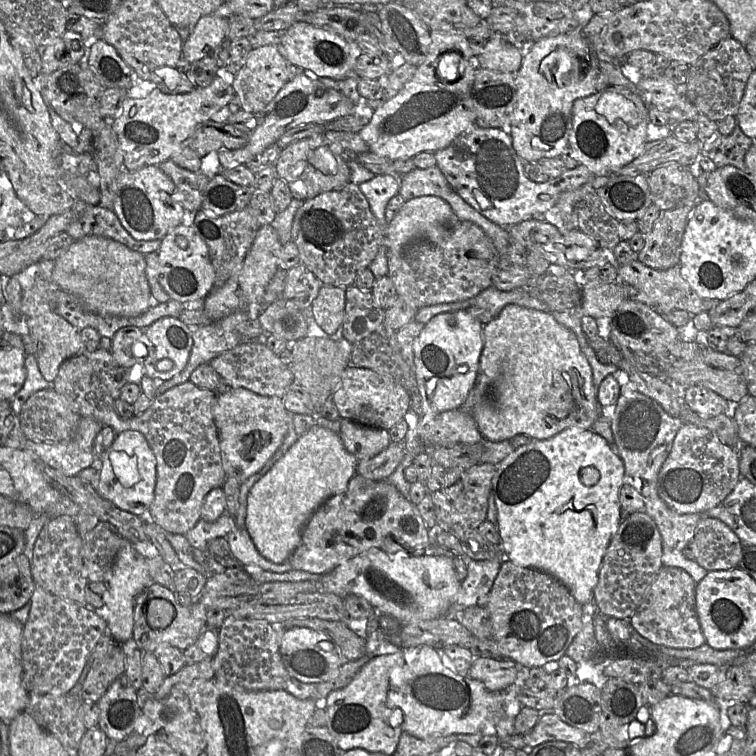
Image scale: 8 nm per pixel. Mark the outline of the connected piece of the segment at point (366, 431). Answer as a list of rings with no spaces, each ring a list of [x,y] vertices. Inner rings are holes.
[[[347,418],[340,419],[340,437],[346,450],[358,461],[376,456],[391,443],[388,430],[364,426]]]

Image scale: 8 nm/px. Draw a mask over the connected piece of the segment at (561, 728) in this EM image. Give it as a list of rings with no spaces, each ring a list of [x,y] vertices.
[[[541,713],[537,724],[523,739],[527,749],[548,741],[564,741],[583,750],[588,747],[589,734],[563,722],[554,713]]]

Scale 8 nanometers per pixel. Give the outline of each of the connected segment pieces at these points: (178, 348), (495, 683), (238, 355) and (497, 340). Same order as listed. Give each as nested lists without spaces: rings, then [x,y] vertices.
[[[165,316],[143,330],[151,342],[151,350],[142,363],[144,375],[159,383],[179,374],[187,365],[193,345],[191,328],[178,318]]]
[[[474,658],[468,677],[478,680],[489,692],[501,692],[513,685],[519,665],[510,659]]]
[[[258,340],[243,341],[233,349],[212,359],[209,364],[220,377],[226,380],[230,388],[245,388],[263,396],[283,398],[287,388],[294,380],[294,375],[288,365]]]
[[[509,304],[484,325],[483,338],[479,373],[496,383],[495,401],[485,399],[471,411],[483,439],[498,442],[524,434],[542,440],[570,427],[592,429],[602,407],[594,392],[591,367],[571,330],[559,324],[549,313]]]

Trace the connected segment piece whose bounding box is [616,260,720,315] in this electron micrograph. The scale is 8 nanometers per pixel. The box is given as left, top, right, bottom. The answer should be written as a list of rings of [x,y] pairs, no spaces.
[[[634,260],[619,265],[617,269],[616,283],[633,286],[637,290],[634,300],[650,306],[660,315],[665,315],[674,309],[682,309],[690,314],[699,314],[709,311],[720,302],[720,300],[701,298],[681,276],[678,265],[657,270]]]

